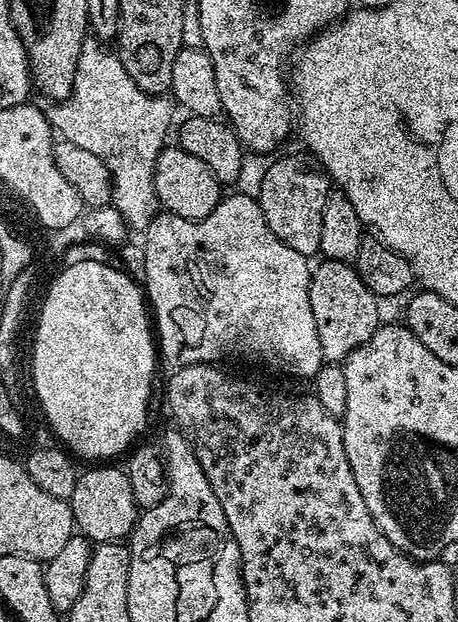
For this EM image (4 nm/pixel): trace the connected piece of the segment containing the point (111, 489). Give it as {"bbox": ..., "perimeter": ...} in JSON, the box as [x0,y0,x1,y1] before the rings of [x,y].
{"bbox":[68,465,139,545],"perimeter":[[[93,465],[90,471],[82,470],[77,476],[75,493],[68,500],[76,530],[93,545],[128,540],[139,516],[129,478],[120,466],[113,466],[117,465]]]}

